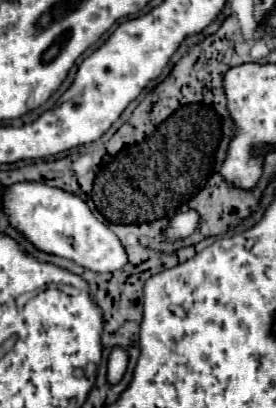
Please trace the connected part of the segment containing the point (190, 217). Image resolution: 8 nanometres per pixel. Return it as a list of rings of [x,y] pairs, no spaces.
[[[189,210],[189,212],[179,212],[175,216],[169,218],[169,222],[165,224],[165,228],[161,230],[163,236],[167,238],[167,242],[177,242],[177,240],[185,240],[187,236],[191,236],[195,232],[195,228],[199,226],[199,212]]]

